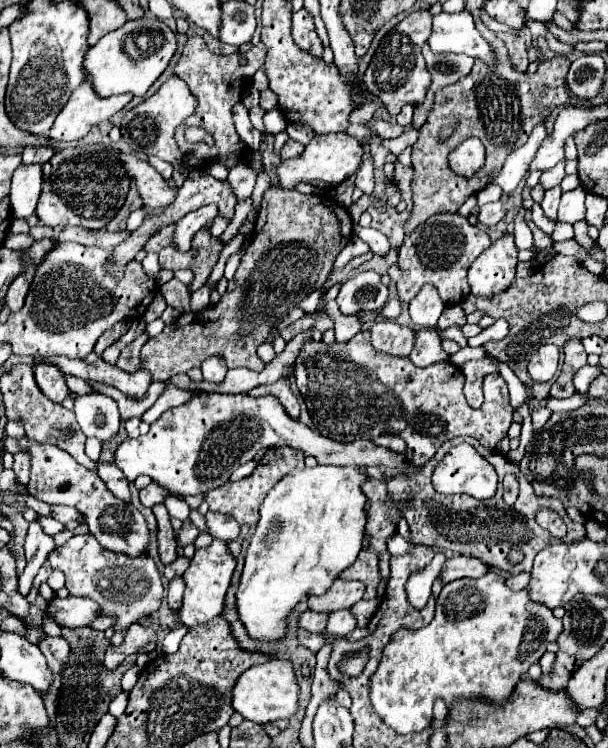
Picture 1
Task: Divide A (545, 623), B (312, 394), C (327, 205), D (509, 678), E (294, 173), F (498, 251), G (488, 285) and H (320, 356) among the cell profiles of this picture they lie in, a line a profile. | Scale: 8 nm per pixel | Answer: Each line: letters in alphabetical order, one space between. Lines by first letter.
A D
B H
C
E
F G

